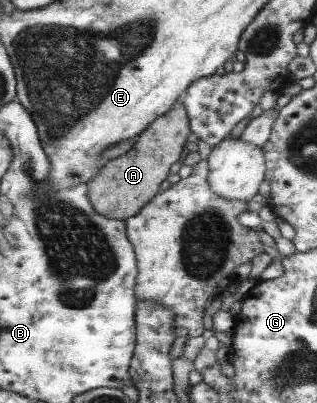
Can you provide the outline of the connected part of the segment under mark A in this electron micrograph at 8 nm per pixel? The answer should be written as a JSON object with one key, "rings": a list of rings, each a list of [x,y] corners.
{"rings":[[[178,99],[176,105],[168,114],[158,118],[152,125],[144,131],[136,141],[136,145],[127,151],[125,155],[117,157],[116,160],[110,160],[101,169],[100,175],[90,182],[90,201],[92,201],[94,211],[98,215],[104,215],[106,219],[122,219],[124,221],[139,215],[144,207],[148,206],[162,191],[162,183],[168,179],[170,169],[174,163],[182,162],[186,154],[186,143],[188,143],[188,135],[190,135],[190,119],[188,119],[188,111],[184,100]]]}

